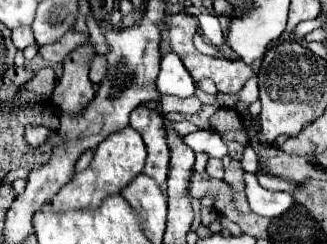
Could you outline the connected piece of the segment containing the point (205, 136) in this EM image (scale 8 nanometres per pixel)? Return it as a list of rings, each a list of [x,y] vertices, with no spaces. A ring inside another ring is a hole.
[[[203,129],[203,131],[195,131],[187,137],[183,137],[183,141],[193,149],[193,151],[203,151],[209,157],[217,157],[221,159],[227,153],[227,145],[221,141],[219,133],[213,129]]]

